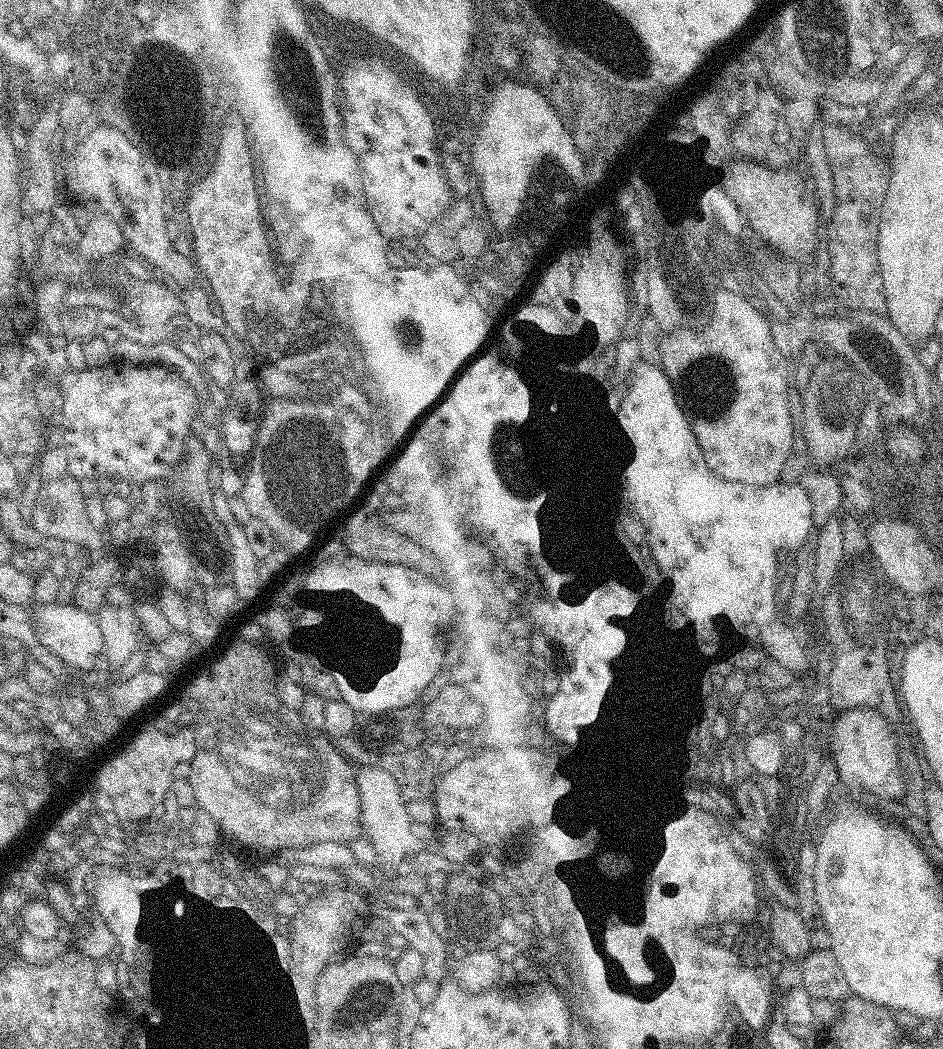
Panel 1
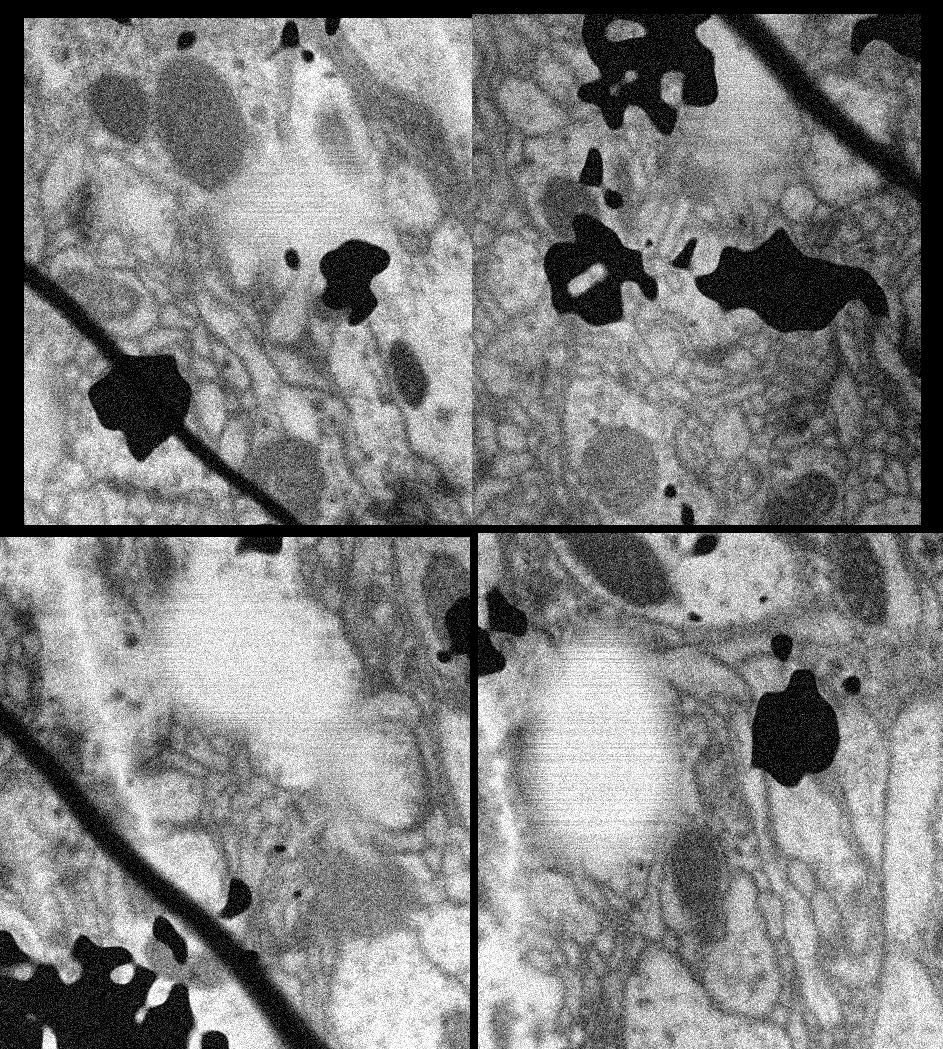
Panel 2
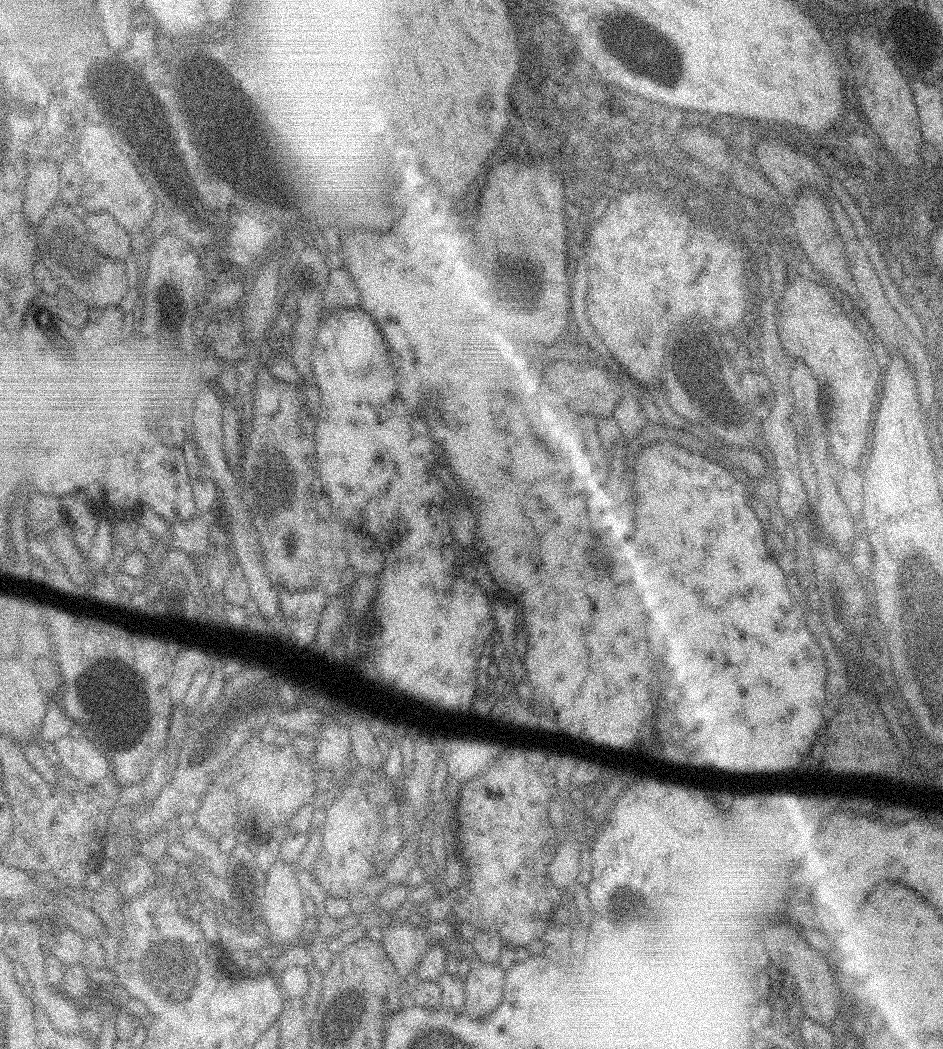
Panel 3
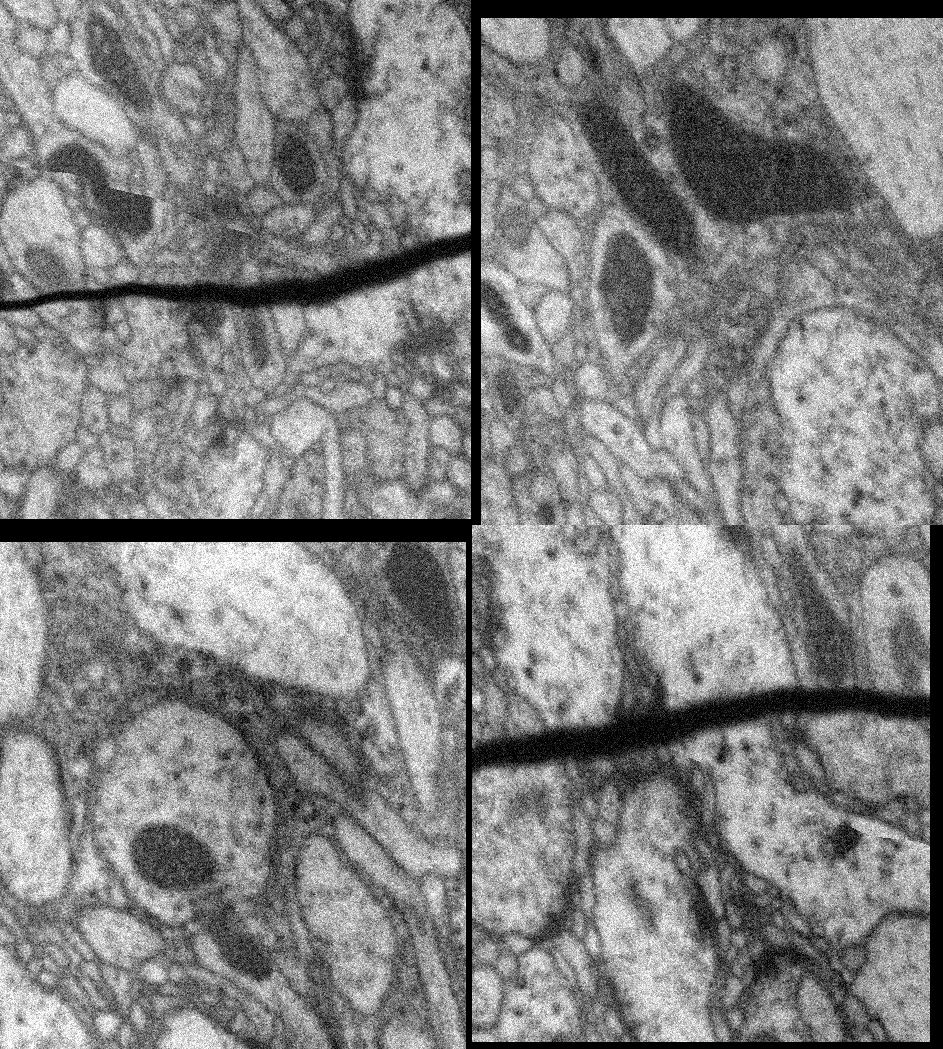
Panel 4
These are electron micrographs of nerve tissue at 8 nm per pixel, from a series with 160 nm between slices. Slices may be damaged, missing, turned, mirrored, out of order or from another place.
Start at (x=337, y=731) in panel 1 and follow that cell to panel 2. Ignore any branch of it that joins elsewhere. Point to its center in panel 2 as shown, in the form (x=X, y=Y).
(x=798, y=202)

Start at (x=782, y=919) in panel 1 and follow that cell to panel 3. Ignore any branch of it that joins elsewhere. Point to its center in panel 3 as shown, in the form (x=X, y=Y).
(x=786, y=949)

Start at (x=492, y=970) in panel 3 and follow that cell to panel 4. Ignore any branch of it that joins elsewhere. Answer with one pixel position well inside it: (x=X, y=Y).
(x=484, y=994)

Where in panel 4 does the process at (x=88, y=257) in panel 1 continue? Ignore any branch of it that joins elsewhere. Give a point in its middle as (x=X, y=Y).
(x=565, y=235)

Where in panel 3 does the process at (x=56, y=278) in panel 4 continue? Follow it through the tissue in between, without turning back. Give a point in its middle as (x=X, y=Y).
(x=14, y=702)

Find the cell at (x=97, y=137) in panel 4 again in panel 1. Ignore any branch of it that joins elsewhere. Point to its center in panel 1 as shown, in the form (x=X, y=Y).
(x=67, y=633)

